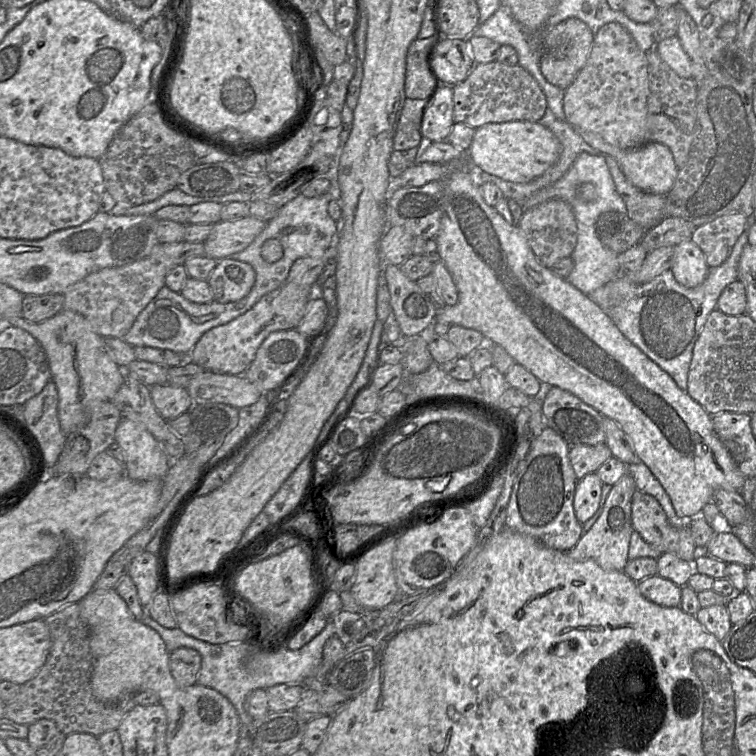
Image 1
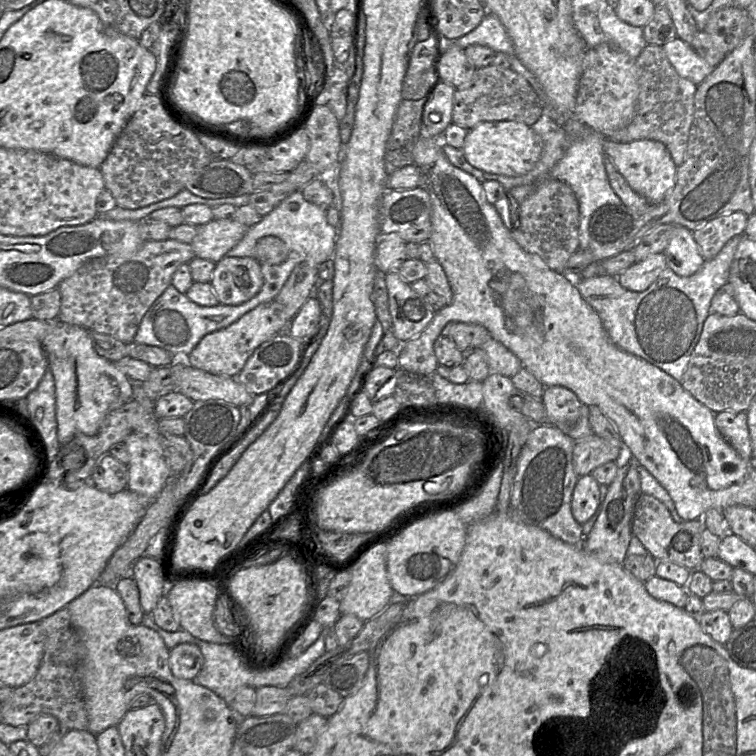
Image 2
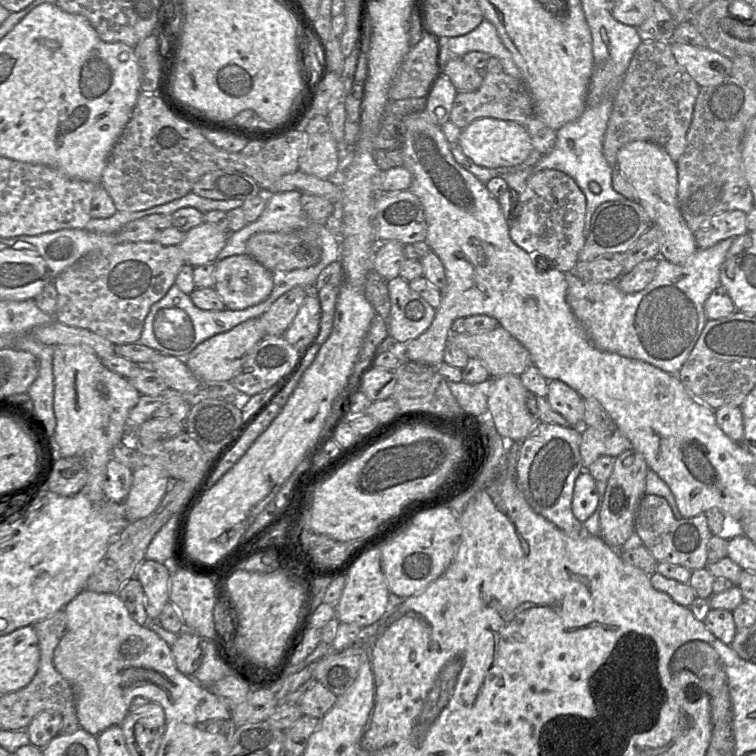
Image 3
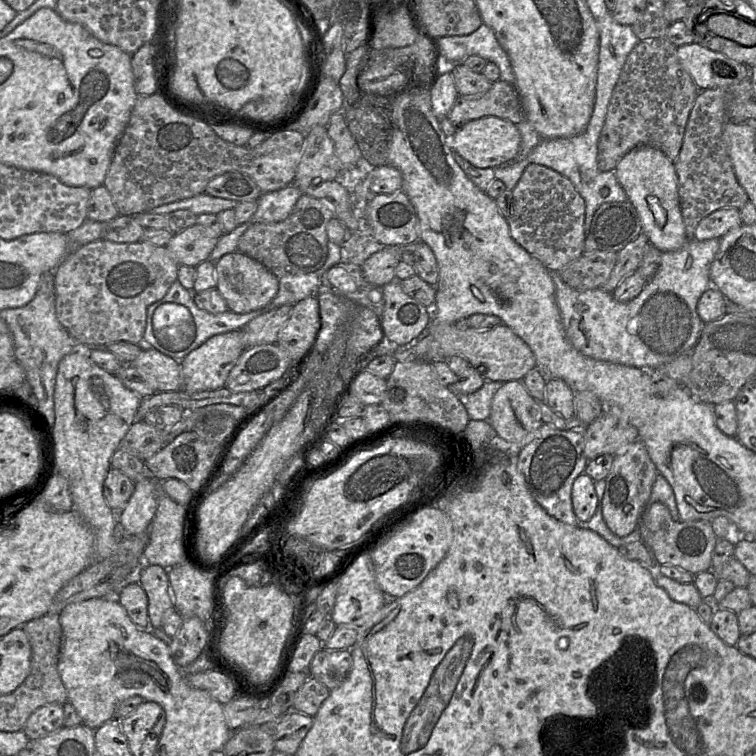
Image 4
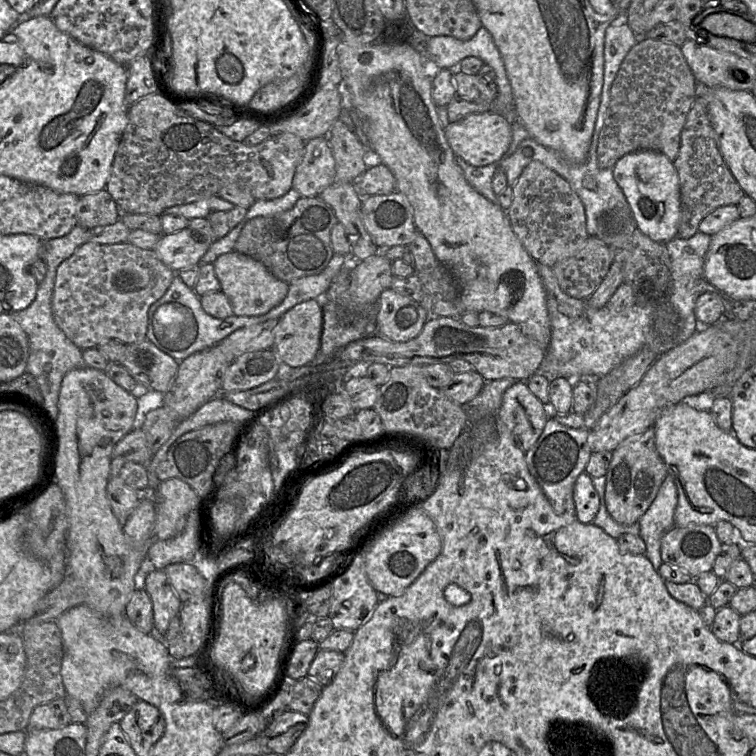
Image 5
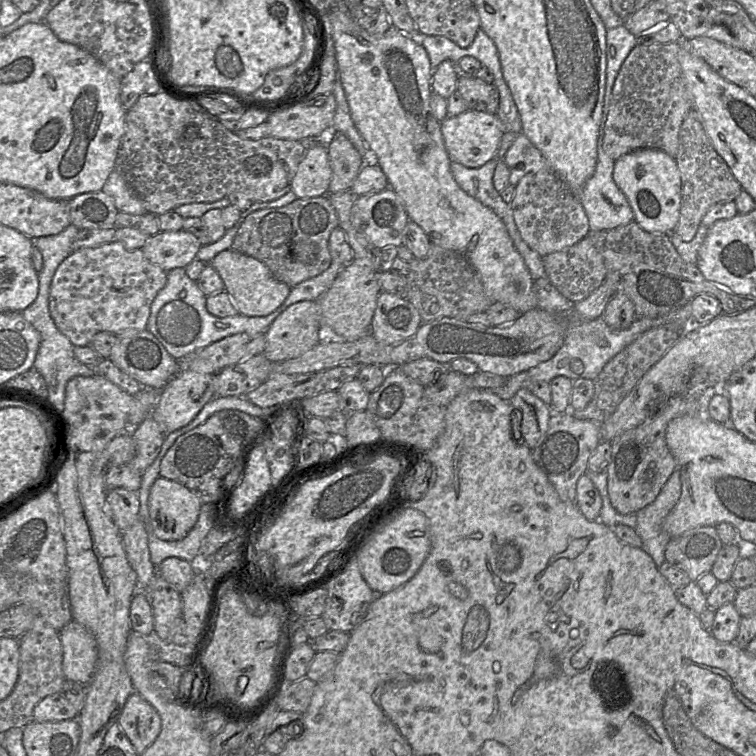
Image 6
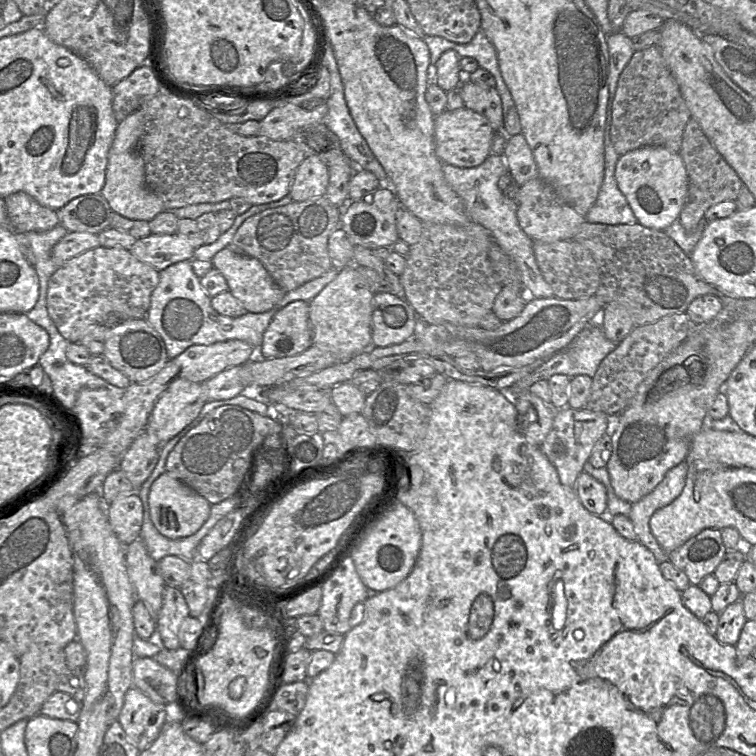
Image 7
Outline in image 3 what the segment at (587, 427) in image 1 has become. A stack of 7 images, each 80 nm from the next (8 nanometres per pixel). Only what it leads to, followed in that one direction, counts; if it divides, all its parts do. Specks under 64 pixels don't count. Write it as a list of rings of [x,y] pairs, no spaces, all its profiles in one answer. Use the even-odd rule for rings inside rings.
[[[550,380],[545,398],[551,408],[562,415],[571,427],[582,427],[584,400],[574,389],[560,380]]]

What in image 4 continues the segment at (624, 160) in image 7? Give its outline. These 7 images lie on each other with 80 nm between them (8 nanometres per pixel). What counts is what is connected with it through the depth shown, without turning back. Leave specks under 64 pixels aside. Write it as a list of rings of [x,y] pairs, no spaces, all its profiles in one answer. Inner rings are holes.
[[[642,145],[623,156],[615,168],[615,175],[628,200],[636,208],[642,223],[642,233],[647,235],[650,243],[662,252],[681,248],[689,238],[680,208],[674,162],[659,148]]]

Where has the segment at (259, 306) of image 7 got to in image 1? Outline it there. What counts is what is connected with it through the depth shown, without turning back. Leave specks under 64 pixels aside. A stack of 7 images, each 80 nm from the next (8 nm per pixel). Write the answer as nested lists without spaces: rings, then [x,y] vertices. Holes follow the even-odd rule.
[[[232,258],[217,260],[206,280],[214,300],[220,303],[236,302],[244,298],[255,283],[254,268]]]

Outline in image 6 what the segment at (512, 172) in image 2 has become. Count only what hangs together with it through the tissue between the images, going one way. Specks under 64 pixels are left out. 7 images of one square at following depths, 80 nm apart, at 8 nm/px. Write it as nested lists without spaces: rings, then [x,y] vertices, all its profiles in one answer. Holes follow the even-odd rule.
[[[468,109],[459,115],[447,116],[441,122],[441,132],[451,162],[478,168],[496,157],[504,127],[496,114]]]

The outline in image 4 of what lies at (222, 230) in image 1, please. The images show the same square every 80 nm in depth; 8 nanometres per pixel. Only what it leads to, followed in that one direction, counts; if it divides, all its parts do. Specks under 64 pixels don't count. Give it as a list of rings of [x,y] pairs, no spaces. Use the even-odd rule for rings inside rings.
[[[195,224],[174,234],[166,247],[179,265],[197,267],[208,260],[219,237],[212,229]]]

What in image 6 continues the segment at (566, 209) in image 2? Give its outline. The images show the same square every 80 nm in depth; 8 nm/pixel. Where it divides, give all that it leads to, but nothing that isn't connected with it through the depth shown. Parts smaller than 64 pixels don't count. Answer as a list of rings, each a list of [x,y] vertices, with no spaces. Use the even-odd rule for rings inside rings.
[[[551,169],[524,175],[515,186],[510,205],[521,237],[542,257],[578,243],[590,231],[588,217],[579,198]]]

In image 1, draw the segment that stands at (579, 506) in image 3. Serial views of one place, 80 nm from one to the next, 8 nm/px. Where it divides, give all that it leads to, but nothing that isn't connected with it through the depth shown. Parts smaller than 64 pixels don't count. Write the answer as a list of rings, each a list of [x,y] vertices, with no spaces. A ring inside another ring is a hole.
[[[596,472],[589,473],[577,481],[573,507],[581,524],[592,517],[598,509],[601,493],[602,482]]]

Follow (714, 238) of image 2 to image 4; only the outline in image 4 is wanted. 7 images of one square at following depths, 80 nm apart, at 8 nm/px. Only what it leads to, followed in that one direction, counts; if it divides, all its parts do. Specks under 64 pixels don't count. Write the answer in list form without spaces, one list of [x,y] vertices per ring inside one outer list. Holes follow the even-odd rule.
[[[721,208],[700,221],[693,237],[700,241],[721,238],[729,230],[741,224],[743,223],[740,209]]]

